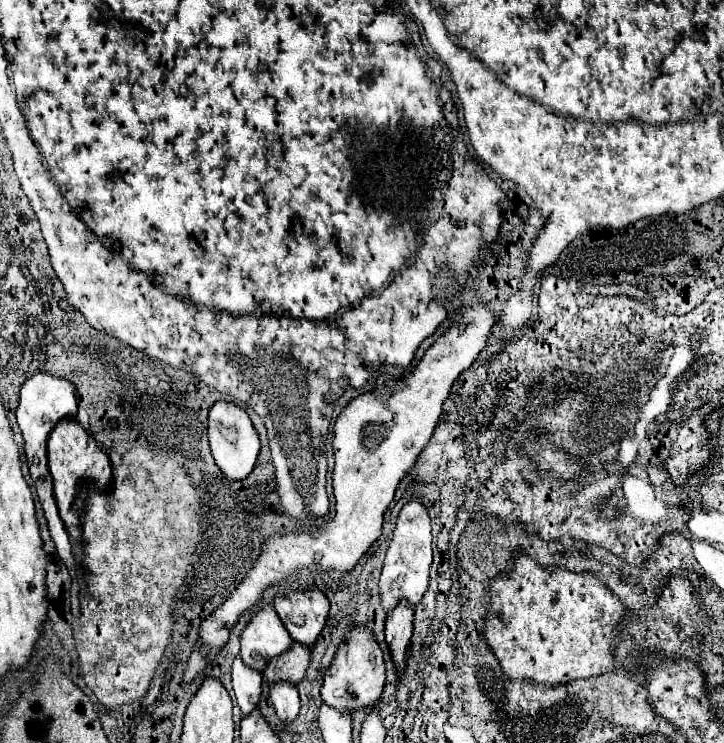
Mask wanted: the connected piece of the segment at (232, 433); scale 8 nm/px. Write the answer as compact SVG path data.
M216 402L210 408L208 440L210 440L212 456L226 478L244 480L252 472L252 468L256 464L256 456L260 452L260 440L258 440L258 434L254 430L248 414L240 406L232 404L232 402Z

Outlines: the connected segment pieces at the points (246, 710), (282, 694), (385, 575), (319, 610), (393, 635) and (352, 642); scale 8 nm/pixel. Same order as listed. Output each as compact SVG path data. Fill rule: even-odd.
M238 656L232 664L232 682L234 682L234 694L236 702L242 710L242 714L250 714L260 700L260 686L262 686L262 674L254 668L248 668L244 660Z
M272 684L270 700L282 722L292 722L296 718L300 710L300 698L298 698L298 690L292 688L292 684Z
M410 500L400 510L396 530L394 530L394 538L392 538L392 542L388 546L382 576L380 576L380 594L382 594L382 604L384 604L386 612L390 612L402 600L410 602L412 606L416 606L422 600L422 596L424 596L424 592L428 588L430 564L432 564L430 516L428 516L422 502Z
M312 588L312 590L294 590L294 592L288 592L284 596L274 596L274 608L276 608L280 620L284 622L284 626L288 628L292 640L302 642L306 646L312 646L316 642L316 638L320 636L324 624L326 624L330 600L318 588Z
M400 604L400 608L394 608L386 618L386 644L392 652L394 662L398 664L398 670L404 668L412 636L412 620L414 620L414 608L408 608L408 604Z
M354 624L346 634L346 640L338 646L330 668L324 674L324 686L320 690L322 700L342 712L354 712L362 706L372 706L380 700L384 688L384 654L368 626Z

